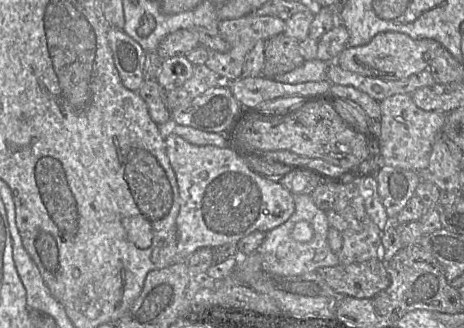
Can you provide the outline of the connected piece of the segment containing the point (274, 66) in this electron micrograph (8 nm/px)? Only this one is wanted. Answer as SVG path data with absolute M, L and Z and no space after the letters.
M284 33L267 40L262 76L274 80L276 76L301 66L305 60L301 55L299 43Z

